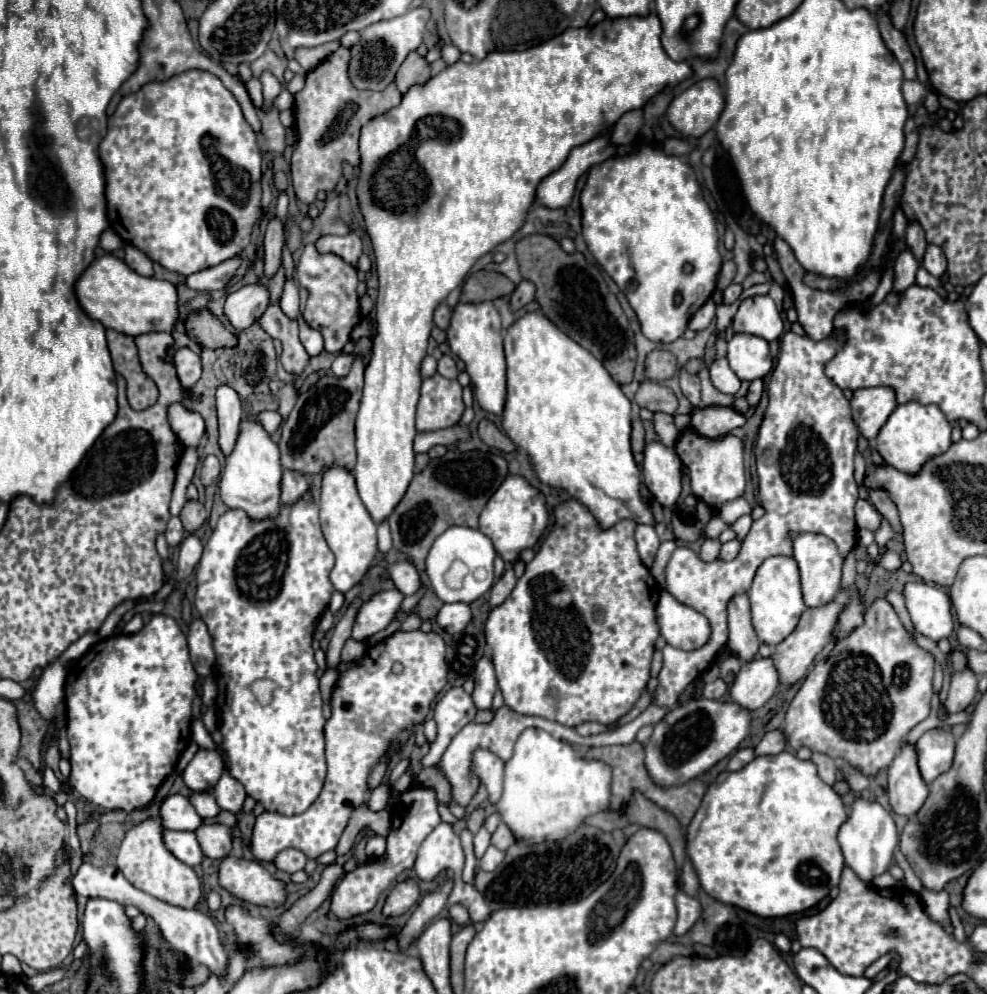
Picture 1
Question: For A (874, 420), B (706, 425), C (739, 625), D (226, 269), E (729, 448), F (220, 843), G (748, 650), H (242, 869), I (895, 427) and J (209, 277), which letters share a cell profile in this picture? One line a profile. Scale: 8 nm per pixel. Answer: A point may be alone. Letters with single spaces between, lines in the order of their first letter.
A
B
C G
D J
E
F
H
I

